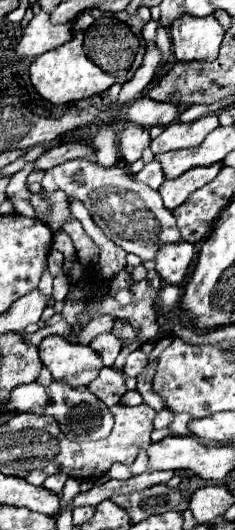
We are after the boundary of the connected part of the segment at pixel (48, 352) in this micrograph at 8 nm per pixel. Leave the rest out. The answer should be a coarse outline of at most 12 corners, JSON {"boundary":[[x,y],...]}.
{"boundary":[[48,335],[40,359],[52,377],[88,385],[104,367],[88,345]]}

